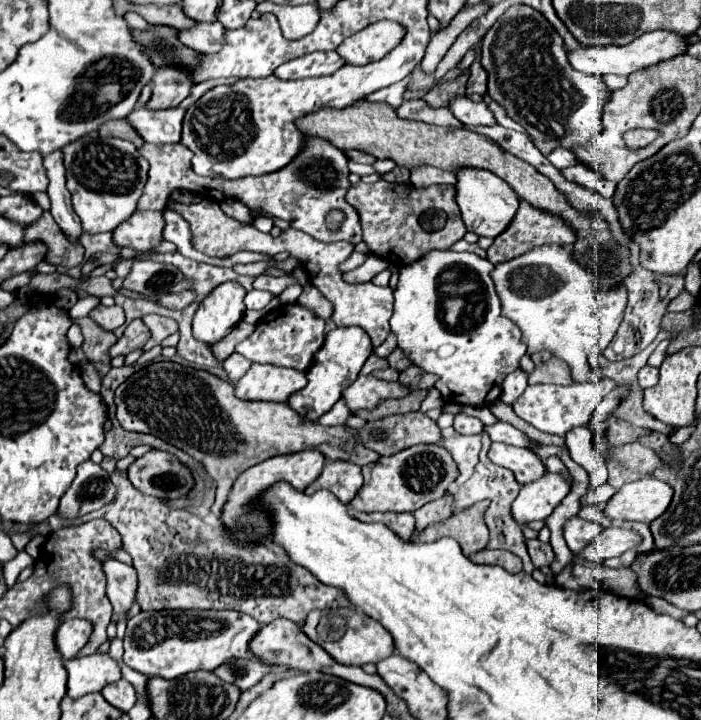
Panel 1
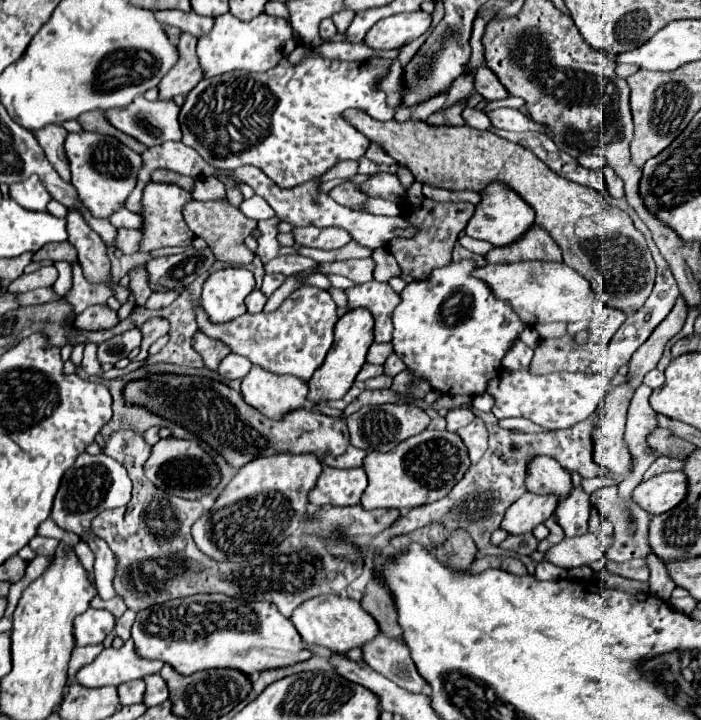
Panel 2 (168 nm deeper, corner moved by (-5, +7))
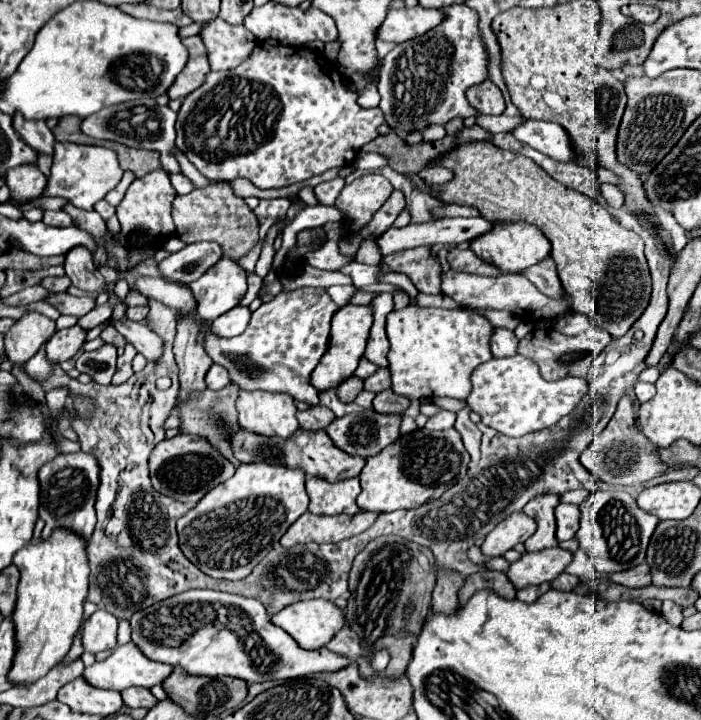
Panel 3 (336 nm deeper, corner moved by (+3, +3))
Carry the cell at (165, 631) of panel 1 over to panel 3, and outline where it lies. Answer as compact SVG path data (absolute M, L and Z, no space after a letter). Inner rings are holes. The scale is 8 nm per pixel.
M194 589L194 591L184 591L178 595L172 595L148 609L142 609L132 615L130 619L132 625L132 641L136 647L152 661L168 663L168 665L178 665L190 675L206 675L206 677L238 677L244 679L246 683L260 683L260 681L274 681L274 679L294 679L294 677L308 677L314 673L332 673L340 671L348 665L346 657L340 657L332 651L324 649L302 649L284 629L276 627L264 605L258 599L234 595L234 593L224 593L224 591L212 591L212 589ZM250 637L258 637L256 649L258 649L258 667L252 661L250 653L246 651L246 641Z

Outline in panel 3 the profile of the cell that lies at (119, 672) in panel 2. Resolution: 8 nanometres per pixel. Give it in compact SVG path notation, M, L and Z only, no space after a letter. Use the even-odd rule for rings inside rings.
M130 641L118 645L114 653L102 661L84 669L84 679L100 689L124 691L128 687L154 687L160 685L170 673L172 665L156 663L140 653L140 649Z

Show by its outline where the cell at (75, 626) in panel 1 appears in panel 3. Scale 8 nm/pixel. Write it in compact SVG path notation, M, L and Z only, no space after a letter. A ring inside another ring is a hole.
M96 611L82 629L82 643L84 649L90 653L114 649L118 645L116 641L118 631L118 619L112 613Z

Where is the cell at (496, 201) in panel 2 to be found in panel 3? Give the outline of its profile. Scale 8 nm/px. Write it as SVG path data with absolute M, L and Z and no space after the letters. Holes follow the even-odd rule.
M508 223L508 225L494 225L490 233L484 237L478 237L470 243L470 249L490 265L496 265L504 273L522 273L528 267L544 261L550 255L550 241L528 223Z

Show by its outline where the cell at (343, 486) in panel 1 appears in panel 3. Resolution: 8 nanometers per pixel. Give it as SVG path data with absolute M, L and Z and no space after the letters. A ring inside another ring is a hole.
M308 477L306 493L310 497L310 513L316 515L356 515L360 507L356 505L356 497L362 491L360 479L344 479L340 483L328 483L324 479Z

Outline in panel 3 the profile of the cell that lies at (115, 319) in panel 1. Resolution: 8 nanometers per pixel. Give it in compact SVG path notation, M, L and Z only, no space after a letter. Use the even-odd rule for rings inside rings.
M78 325L56 331L50 341L46 343L46 357L52 363L62 363L66 359L72 359L76 351L82 347L86 339L86 331L82 331Z

